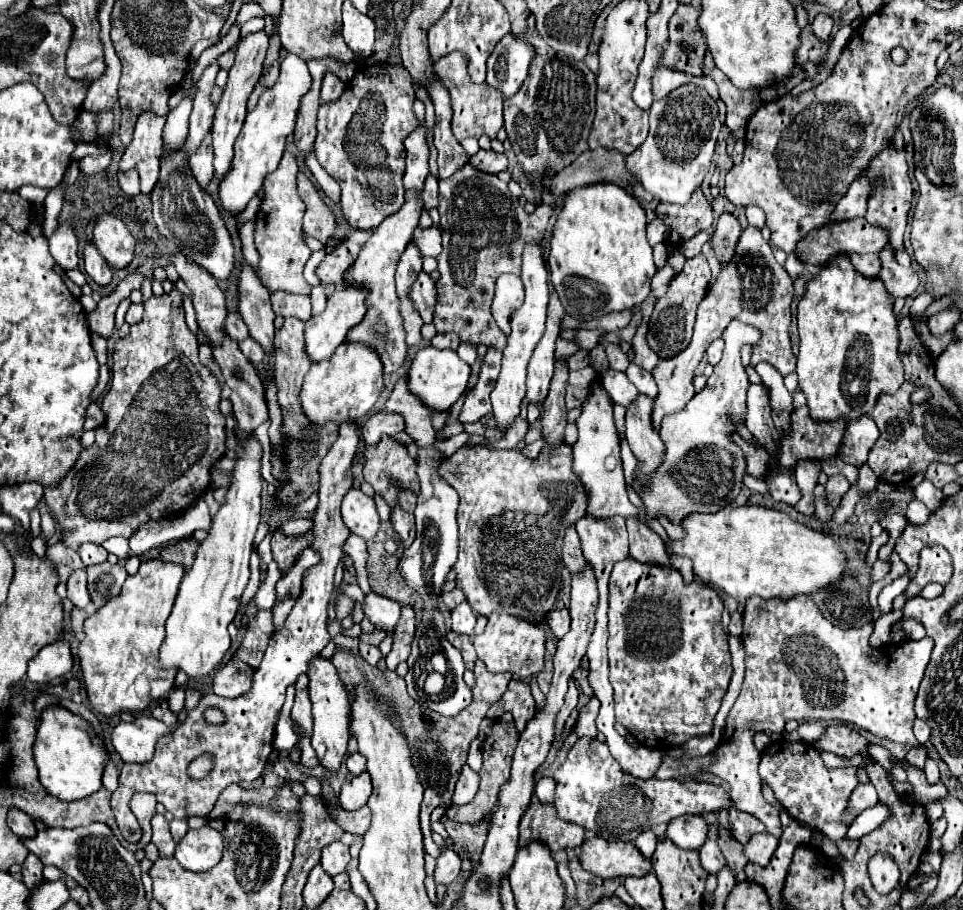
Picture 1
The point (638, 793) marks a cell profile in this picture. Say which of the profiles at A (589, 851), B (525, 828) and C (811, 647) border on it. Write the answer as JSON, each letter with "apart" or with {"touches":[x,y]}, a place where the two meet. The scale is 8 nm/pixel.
{"A":{"touches":[610,840]},"B":{"touches":[568,821]},"C":{"touches":[730,799]}}

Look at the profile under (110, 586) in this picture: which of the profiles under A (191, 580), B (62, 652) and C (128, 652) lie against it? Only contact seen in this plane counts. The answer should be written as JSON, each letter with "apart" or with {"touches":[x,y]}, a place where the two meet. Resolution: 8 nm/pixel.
{"A":"apart","B":"apart","C":{"touches":[116,595]}}

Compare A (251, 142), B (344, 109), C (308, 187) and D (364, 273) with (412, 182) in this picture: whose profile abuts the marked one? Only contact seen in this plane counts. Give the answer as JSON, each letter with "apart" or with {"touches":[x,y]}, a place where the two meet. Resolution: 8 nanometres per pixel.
{"A":"apart","B":{"touches":[408,135]},"C":"apart","D":{"touches":[413,192]}}

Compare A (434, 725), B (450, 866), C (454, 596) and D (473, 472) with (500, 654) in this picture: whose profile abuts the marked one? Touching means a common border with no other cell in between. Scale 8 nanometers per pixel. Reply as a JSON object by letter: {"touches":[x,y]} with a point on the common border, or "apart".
{"A":{"touches":[493,670]},"B":"apart","C":"apart","D":{"touches":[517,615]}}

